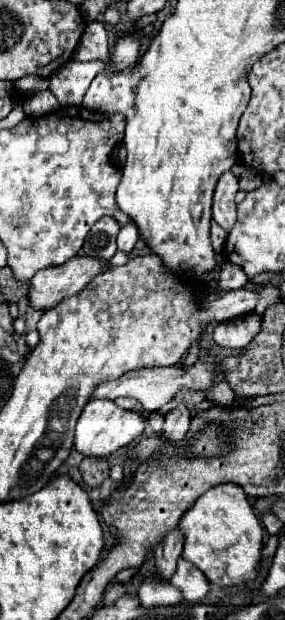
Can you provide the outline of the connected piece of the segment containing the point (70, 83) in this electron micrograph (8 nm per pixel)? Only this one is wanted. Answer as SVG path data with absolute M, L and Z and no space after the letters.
M70 60L58 74L52 74L50 78L50 90L58 98L60 108L80 106L84 100L84 94L92 82L92 78L98 74L98 70L104 70L104 64L90 62L90 64L78 64Z

